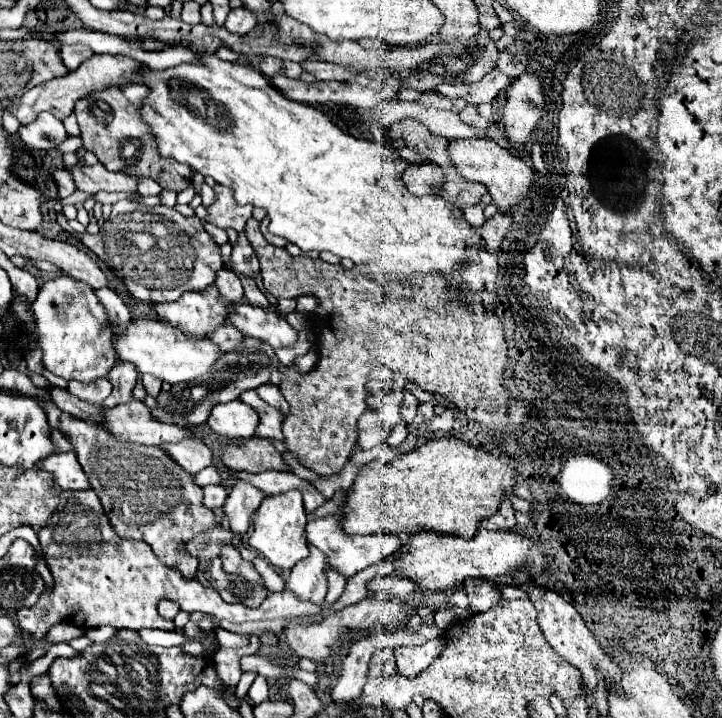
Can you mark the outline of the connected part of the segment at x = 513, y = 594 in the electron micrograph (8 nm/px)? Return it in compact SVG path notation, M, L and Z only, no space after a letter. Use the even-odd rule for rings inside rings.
M500 585L500 587L498 587L498 593L500 593L500 597L506 599L506 601L510 601L510 599L524 599L524 597L526 597L526 593L524 593L522 589L512 587L512 585Z

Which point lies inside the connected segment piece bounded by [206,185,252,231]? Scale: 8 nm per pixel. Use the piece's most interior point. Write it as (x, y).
(224, 213)

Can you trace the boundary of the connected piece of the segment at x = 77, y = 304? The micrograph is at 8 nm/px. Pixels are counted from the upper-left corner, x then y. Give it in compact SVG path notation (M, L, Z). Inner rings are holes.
M72 277L46 281L32 303L32 313L36 319L38 343L44 353L42 363L50 373L66 381L76 379L80 383L92 383L110 373L116 359L114 349L110 347L110 331L102 331L102 327L108 325L108 319L90 285Z

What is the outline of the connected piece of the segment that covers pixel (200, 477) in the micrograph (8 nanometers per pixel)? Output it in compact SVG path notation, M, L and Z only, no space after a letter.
M206 467L206 469L198 471L198 473L194 473L192 479L194 479L196 485L204 487L204 485L210 485L210 483L216 483L218 485L222 481L222 475L218 475L218 469L216 467Z

